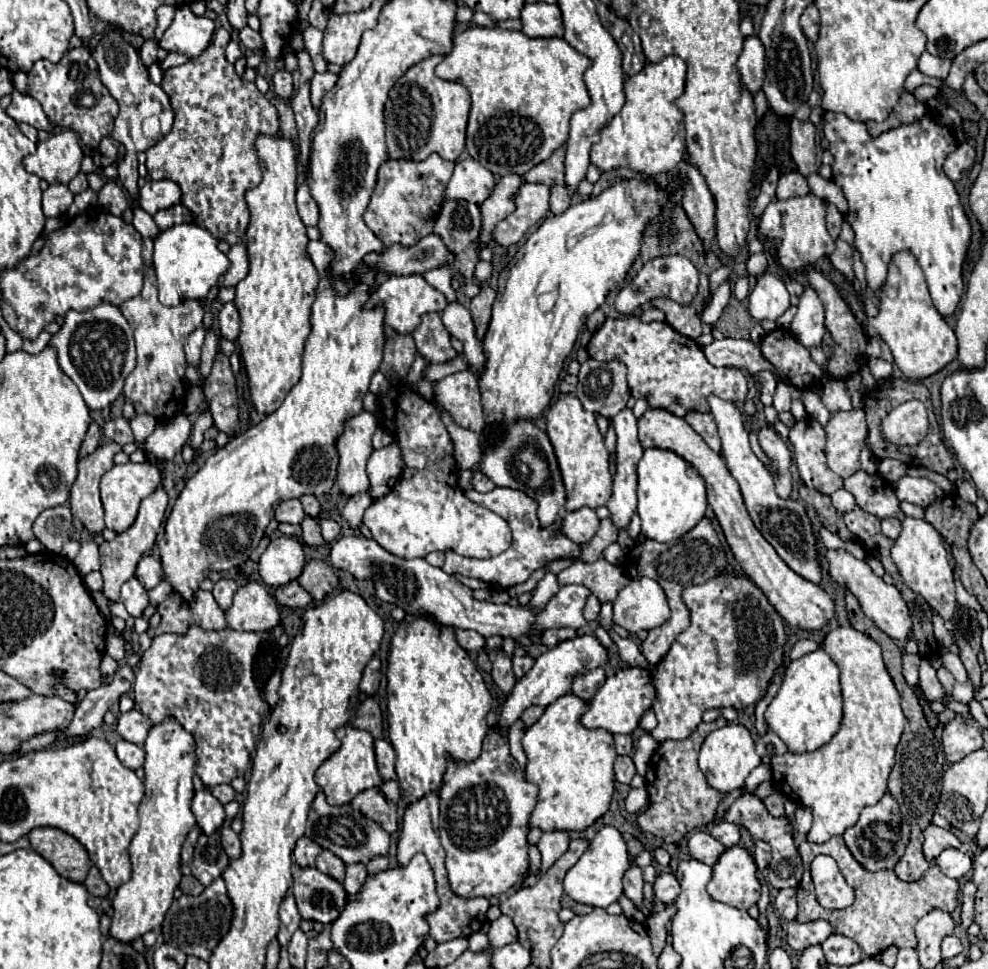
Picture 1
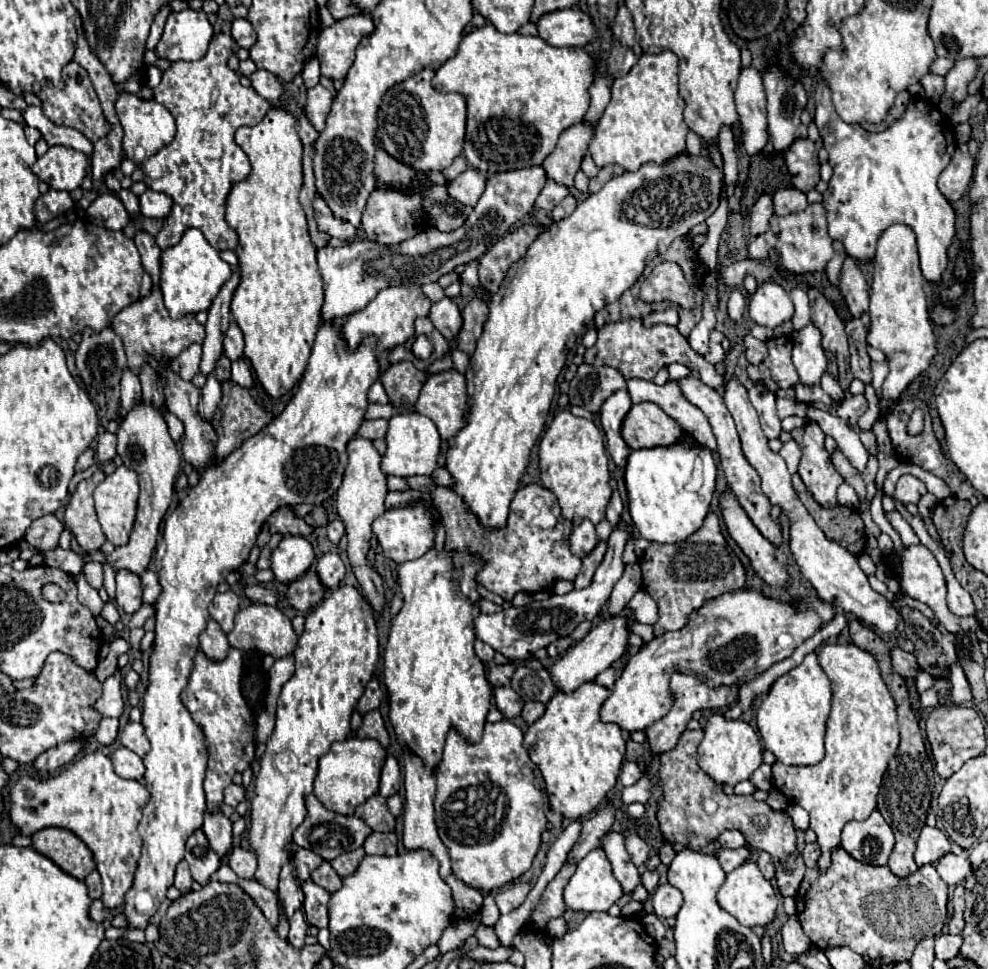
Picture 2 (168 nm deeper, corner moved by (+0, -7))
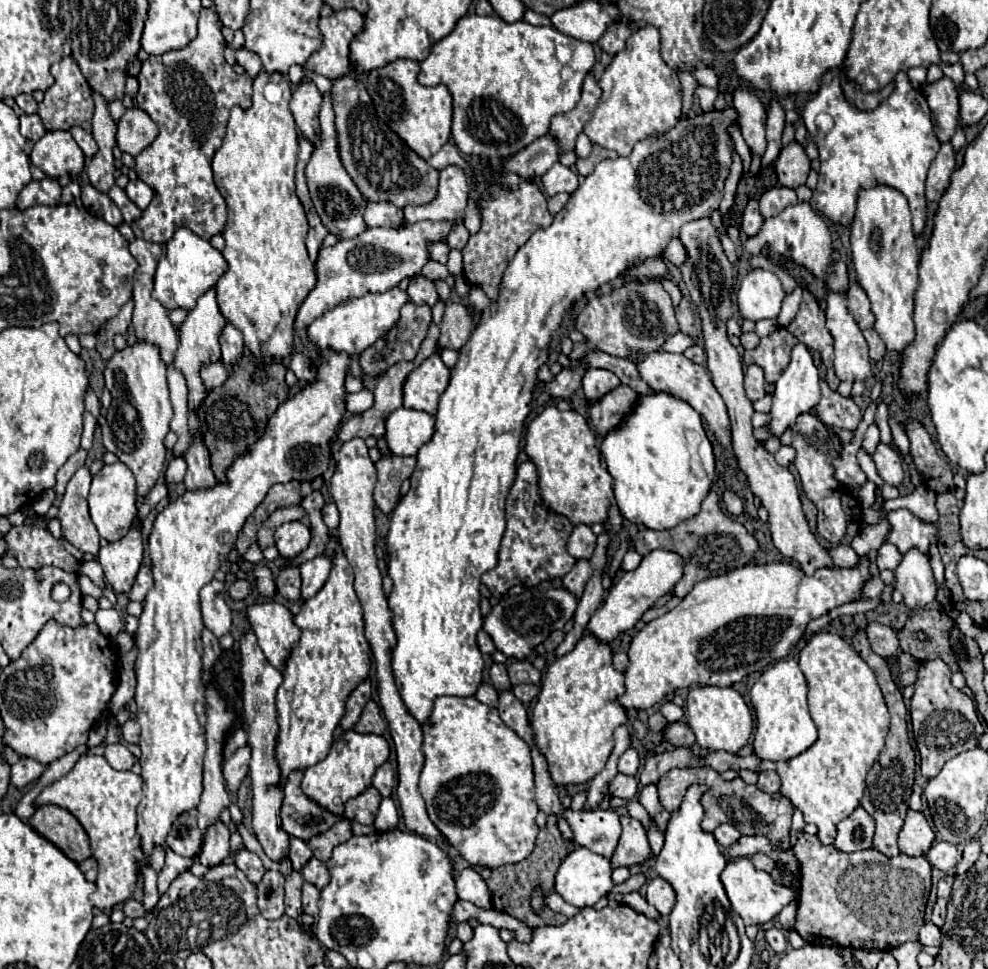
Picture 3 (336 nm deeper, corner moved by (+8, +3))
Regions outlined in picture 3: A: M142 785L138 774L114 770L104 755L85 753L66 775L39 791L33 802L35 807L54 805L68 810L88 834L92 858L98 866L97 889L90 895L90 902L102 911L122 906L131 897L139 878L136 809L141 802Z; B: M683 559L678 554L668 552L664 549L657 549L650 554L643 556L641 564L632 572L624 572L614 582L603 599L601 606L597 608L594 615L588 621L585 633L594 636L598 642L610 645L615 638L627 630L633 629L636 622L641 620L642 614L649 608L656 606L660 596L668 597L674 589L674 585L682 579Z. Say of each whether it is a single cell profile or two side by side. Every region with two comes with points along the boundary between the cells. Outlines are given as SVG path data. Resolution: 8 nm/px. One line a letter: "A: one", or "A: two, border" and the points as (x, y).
A: one
B: one

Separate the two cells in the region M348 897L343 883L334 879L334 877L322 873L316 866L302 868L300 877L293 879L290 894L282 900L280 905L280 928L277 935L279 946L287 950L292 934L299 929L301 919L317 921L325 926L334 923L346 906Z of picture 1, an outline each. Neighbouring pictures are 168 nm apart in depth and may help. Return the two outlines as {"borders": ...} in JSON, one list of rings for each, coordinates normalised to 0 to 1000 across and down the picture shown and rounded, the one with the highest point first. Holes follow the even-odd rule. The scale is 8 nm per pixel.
{"borders":[[[[320,894],[306,896],[304,905],[297,907],[294,923],[298,925],[306,948],[329,956],[342,948],[353,926],[347,911],[326,901]]],[[[293,923],[285,929],[282,938],[283,958],[280,965],[281,974],[284,978],[290,980],[294,974],[295,966],[303,959],[304,943],[300,935],[298,925]]]]}

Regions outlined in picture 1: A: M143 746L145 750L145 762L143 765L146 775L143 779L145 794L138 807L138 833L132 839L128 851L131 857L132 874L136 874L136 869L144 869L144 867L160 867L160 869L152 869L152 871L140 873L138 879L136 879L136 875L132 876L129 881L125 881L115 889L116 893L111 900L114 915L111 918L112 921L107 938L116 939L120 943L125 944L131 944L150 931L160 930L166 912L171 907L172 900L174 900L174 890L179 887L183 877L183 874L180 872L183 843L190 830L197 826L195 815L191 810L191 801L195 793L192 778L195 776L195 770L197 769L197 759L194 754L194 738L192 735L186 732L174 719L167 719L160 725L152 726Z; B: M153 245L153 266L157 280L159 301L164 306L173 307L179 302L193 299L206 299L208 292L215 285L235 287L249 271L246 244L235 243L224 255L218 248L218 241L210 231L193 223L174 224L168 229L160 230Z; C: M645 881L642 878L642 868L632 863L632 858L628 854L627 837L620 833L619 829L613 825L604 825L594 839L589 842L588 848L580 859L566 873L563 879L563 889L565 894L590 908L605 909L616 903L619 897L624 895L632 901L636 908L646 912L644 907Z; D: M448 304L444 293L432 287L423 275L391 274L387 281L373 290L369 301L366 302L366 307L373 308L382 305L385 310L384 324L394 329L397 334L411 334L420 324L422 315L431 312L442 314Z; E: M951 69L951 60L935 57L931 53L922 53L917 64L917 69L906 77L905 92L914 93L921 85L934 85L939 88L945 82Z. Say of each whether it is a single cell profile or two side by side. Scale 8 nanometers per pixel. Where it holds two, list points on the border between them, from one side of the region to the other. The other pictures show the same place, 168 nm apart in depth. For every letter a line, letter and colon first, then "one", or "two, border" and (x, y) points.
A: one
B: two, border (227, 255), (229, 266), (218, 278), (218, 283)
C: two, border (632, 863), (622, 875), (623, 892)
D: one
E: two, border (917, 69), (924, 74), (939, 78), (943, 82)

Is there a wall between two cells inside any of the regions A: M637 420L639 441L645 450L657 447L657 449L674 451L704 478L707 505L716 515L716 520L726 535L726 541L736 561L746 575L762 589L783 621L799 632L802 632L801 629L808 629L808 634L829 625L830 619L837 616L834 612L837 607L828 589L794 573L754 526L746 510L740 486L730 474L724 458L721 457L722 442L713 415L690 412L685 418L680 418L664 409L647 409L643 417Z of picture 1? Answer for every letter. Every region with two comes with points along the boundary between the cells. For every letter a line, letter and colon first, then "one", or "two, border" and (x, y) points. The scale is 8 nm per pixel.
A: two, border (685, 418), (684, 420), (687, 424), (714, 451), (720, 454)

